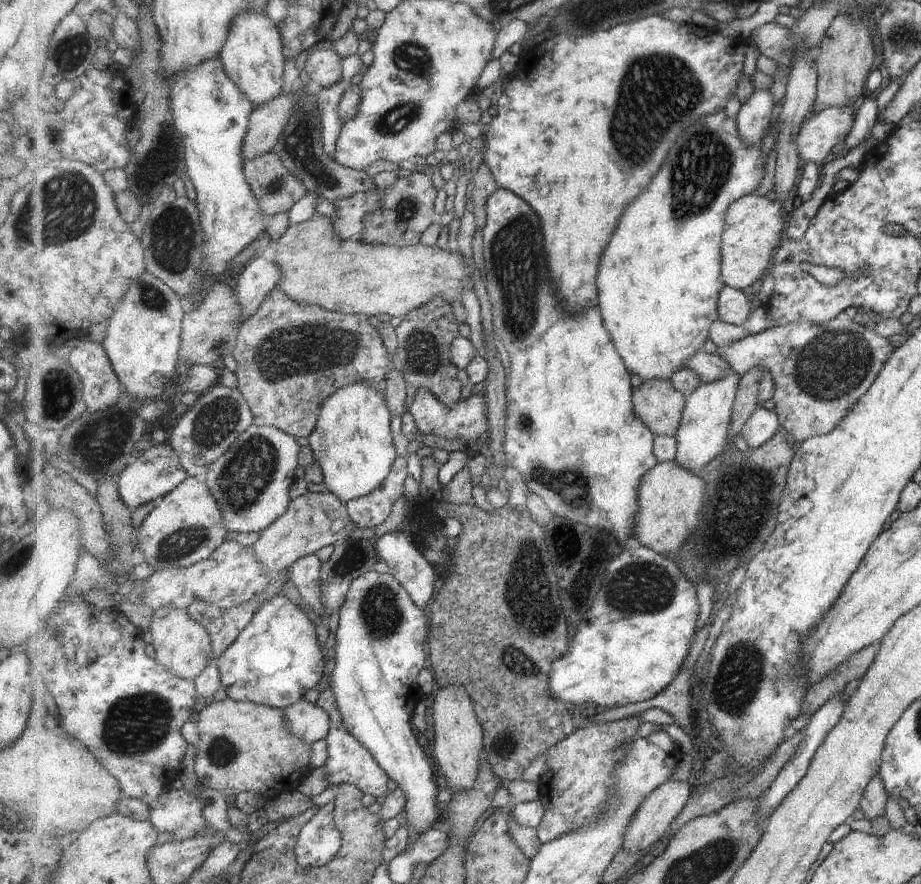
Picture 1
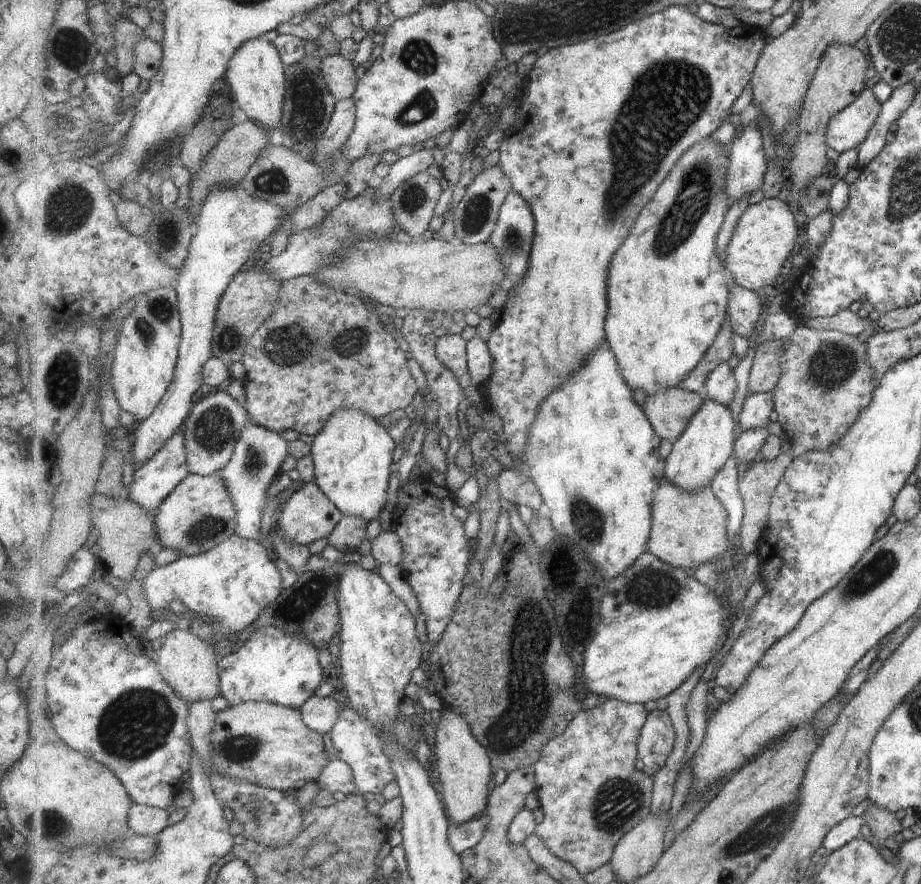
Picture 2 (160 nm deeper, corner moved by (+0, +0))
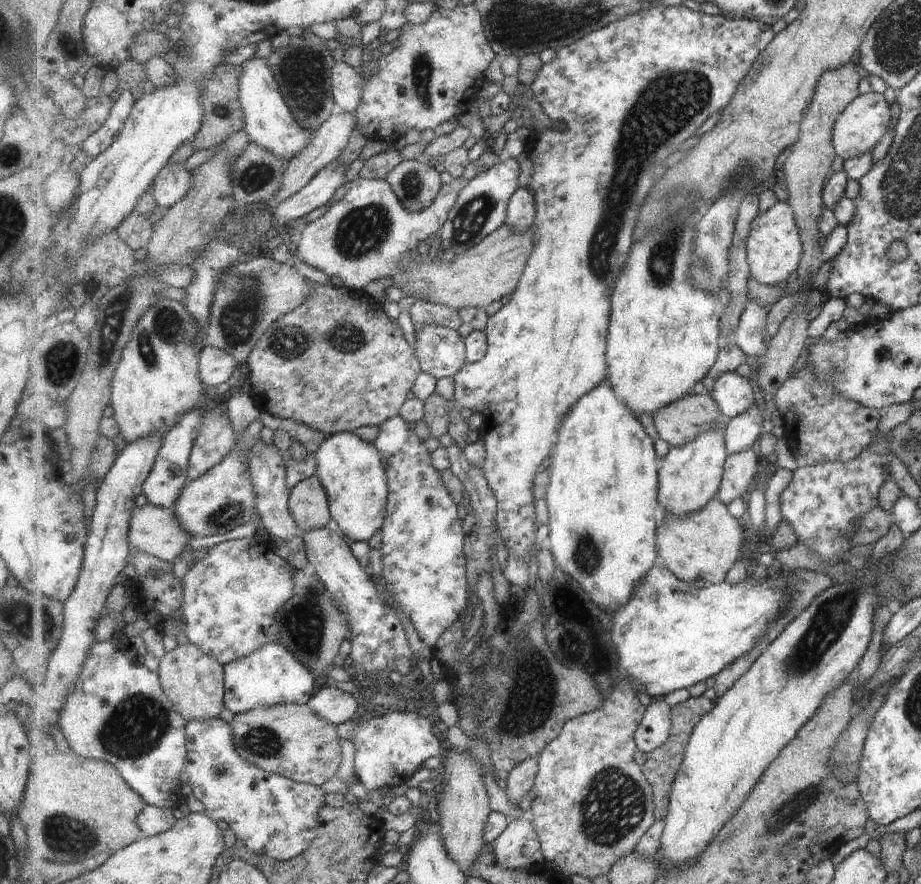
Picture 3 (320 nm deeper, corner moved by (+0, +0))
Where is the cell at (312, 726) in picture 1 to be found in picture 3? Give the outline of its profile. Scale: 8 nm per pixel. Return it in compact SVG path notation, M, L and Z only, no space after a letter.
M333 683L314 694L308 703L318 715L337 724L356 718L362 711L353 693L344 692Z

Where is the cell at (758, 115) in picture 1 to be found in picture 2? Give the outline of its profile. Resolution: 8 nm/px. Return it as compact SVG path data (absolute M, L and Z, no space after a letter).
M756 122L743 126L735 135L730 150L731 166L726 178L728 204L747 199L749 194L761 190L767 174L767 158L763 148L763 134Z

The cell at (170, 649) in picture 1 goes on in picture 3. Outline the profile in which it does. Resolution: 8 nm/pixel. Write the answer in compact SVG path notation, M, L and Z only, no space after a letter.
M191 643L179 645L159 660L158 675L163 690L170 698L173 708L189 724L193 721L209 721L221 716L225 710L226 672L224 666L211 655L205 654Z

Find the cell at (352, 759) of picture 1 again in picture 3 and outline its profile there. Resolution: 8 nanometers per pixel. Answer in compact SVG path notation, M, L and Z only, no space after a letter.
M410 708L396 709L385 715L366 714L361 711L357 718L355 744L355 776L366 788L395 788L411 780L425 760L431 756L442 757L433 724Z

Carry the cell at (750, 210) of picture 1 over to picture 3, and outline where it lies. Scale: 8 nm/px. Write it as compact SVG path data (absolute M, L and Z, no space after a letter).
M777 202L753 221L746 247L750 273L761 284L781 284L787 282L793 272L798 272L804 255L804 244L794 208L789 202Z

